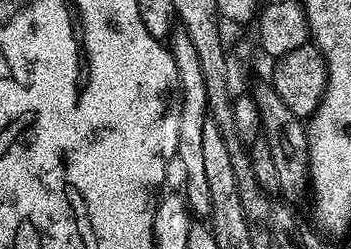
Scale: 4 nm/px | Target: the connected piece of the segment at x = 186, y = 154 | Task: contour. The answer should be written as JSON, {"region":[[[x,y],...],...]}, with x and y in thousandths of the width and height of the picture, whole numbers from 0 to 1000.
{"region":[[[510,112],[490,133],[481,157],[481,197],[493,241],[504,257],[510,309],[510,558],[504,562],[504,667],[524,683],[519,775],[533,799],[547,863],[590,884],[601,867],[607,787],[584,695],[581,655],[581,534],[584,498],[595,482],[590,450],[590,390],[584,386],[584,305],[573,305],[573,241],[561,241],[561,193],[538,161],[533,124]]]}

